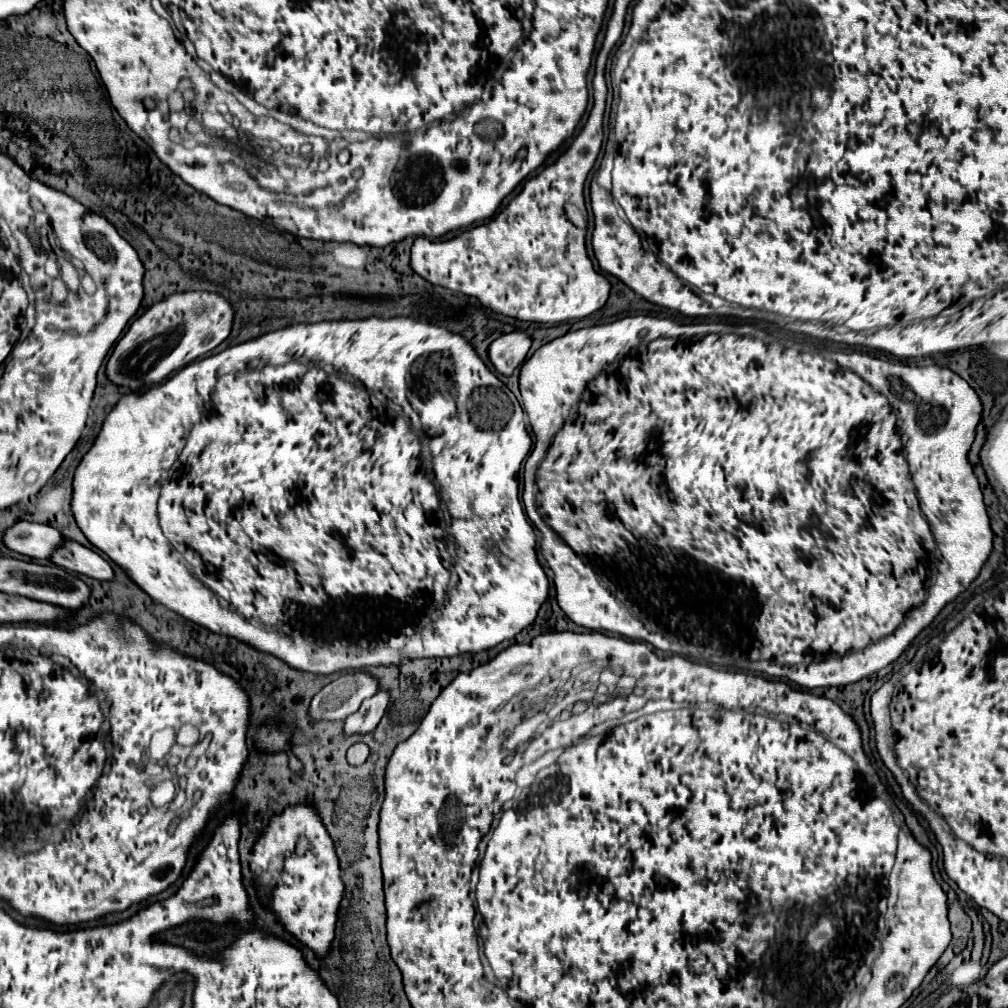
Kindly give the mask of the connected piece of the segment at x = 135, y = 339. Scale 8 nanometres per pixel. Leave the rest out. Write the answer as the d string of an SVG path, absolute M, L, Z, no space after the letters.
M184 291L152 305L142 317L134 319L128 333L118 341L108 359L106 375L112 383L140 389L148 383L164 381L172 371L186 367L204 353L218 347L232 331L234 307L212 291Z

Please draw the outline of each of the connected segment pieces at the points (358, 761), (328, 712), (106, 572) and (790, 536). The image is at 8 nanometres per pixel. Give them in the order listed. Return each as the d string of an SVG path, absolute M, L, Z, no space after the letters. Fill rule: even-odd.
M356 743L356 745L352 745L352 747L348 749L346 759L348 759L350 765L362 765L368 755L370 755L370 749L368 749L364 743Z
M362 671L342 673L336 681L322 687L310 707L310 723L316 721L344 721L348 715L358 711L360 703L376 693L376 679Z
M64 539L64 545L60 545L50 555L50 561L56 563L58 567L82 573L92 579L110 581L114 577L114 571L106 559L102 559L98 553L94 553L92 549L80 545L72 539Z
M638 314L626 316L608 325L594 325L570 331L542 345L522 365L519 389L522 393L522 407L528 413L536 439L534 449L524 464L522 502L530 521L540 531L542 557L554 571L558 605L574 623L582 627L618 633L626 639L650 643L664 653L684 655L694 661L708 661L720 667L740 671L760 671L768 677L786 677L796 685L808 689L848 685L896 661L910 645L910 641L936 619L942 607L968 589L968 585L978 577L982 565L986 563L992 551L994 533L990 529L990 517L984 505L984 495L980 491L978 479L972 475L972 465L968 461L968 449L974 443L976 427L982 419L982 401L958 373L946 367L894 365L864 353L852 353L852 369L848 369L840 367L836 361L822 357L816 351L804 351L802 345L778 341L752 327L728 327L726 331L722 331L720 323L682 325L669 317L658 318L651 314ZM884 395L890 399L890 403L894 403L898 415L888 403L888 399L884 399ZM902 441L906 441L908 457L904 457ZM572 549L578 555L590 555L588 561L582 561ZM814 663L816 667L798 667Z

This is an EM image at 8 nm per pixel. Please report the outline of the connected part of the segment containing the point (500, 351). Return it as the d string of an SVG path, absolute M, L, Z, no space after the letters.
M512 331L498 337L490 345L490 361L502 375L512 375L516 367L520 367L532 347L532 337L524 331Z

